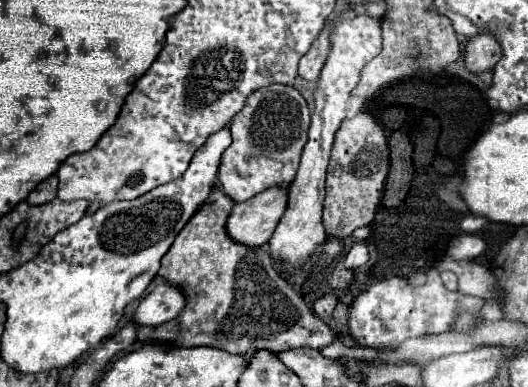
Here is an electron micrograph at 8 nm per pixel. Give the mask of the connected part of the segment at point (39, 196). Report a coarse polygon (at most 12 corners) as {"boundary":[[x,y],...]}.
{"boundary":[[50,176],[29,194],[29,205],[43,205],[57,196],[58,178]]}

